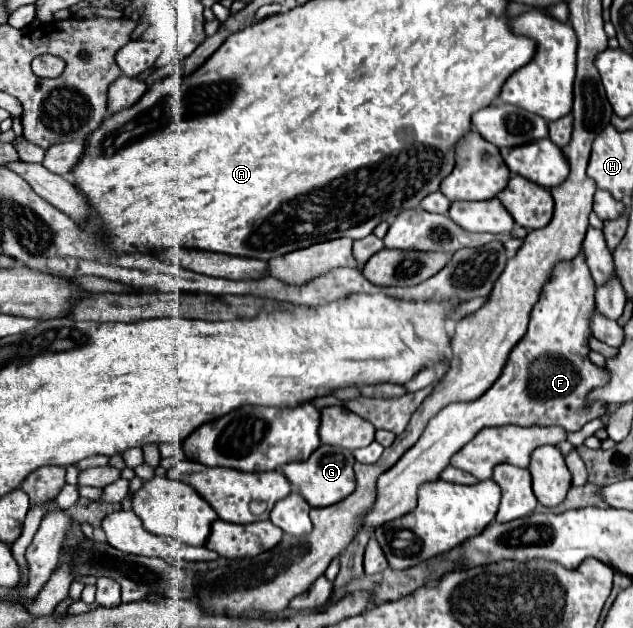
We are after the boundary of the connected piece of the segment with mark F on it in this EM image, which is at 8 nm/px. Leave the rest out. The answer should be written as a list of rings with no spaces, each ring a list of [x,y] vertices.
[[[580,251],[580,255],[576,255],[574,259],[570,259],[570,263],[560,263],[556,269],[554,269],[554,275],[550,275],[550,281],[546,281],[546,287],[542,289],[542,295],[540,295],[540,299],[538,299],[538,303],[534,305],[534,309],[532,309],[532,313],[530,313],[530,323],[528,323],[528,329],[526,329],[526,335],[516,343],[516,347],[510,351],[510,355],[508,355],[508,361],[506,361],[506,365],[504,365],[504,369],[502,369],[502,375],[494,381],[494,385],[482,395],[482,397],[478,397],[476,401],[470,401],[470,403],[454,403],[454,405],[448,405],[448,407],[444,407],[430,423],[428,423],[428,427],[424,429],[424,433],[420,435],[420,439],[398,459],[398,463],[392,467],[392,469],[388,469],[380,479],[378,479],[378,499],[376,499],[376,503],[374,503],[374,507],[372,507],[372,511],[370,513],[366,513],[364,515],[364,519],[362,519],[362,527],[372,527],[372,529],[376,529],[376,527],[380,527],[382,523],[386,523],[386,521],[390,521],[390,519],[396,519],[396,517],[402,517],[402,515],[406,515],[408,511],[412,511],[414,507],[416,507],[416,491],[418,491],[418,487],[422,485],[422,483],[426,483],[426,481],[434,481],[434,479],[438,479],[440,477],[440,473],[444,471],[444,467],[450,463],[450,459],[452,459],[452,455],[458,451],[458,449],[462,449],[480,429],[484,429],[484,427],[502,427],[502,425],[524,425],[524,427],[528,427],[528,425],[558,425],[558,427],[562,427],[562,429],[566,429],[566,431],[580,431],[588,421],[592,421],[592,419],[596,419],[596,417],[602,417],[602,415],[606,415],[606,411],[608,411],[608,405],[606,403],[598,403],[598,401],[594,401],[594,403],[588,403],[588,393],[590,391],[594,391],[594,389],[598,389],[598,387],[602,387],[602,385],[606,385],[608,383],[608,371],[604,369],[604,367],[596,367],[590,359],[588,359],[588,353],[590,353],[590,347],[588,347],[588,339],[590,339],[590,335],[592,335],[592,331],[590,331],[590,315],[594,313],[594,309],[596,309],[596,303],[594,303],[594,291],[596,291],[596,287],[594,287],[594,279],[592,279],[592,275],[590,275],[590,269],[586,267],[586,257],[582,255],[582,251]]]

